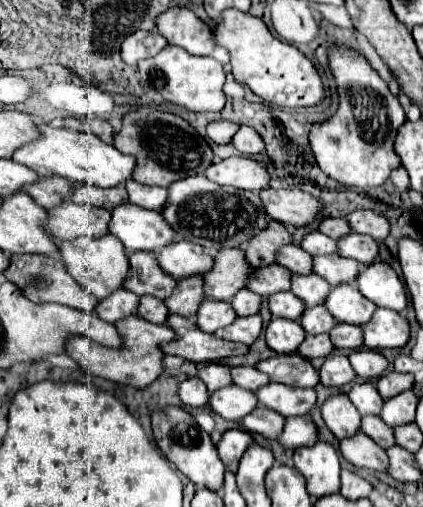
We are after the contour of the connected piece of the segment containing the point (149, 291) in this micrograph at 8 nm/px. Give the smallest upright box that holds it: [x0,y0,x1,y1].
[123,251,175,299]

